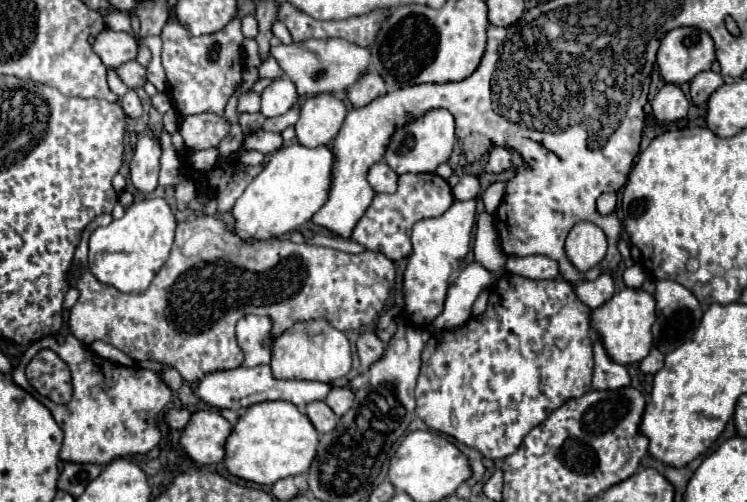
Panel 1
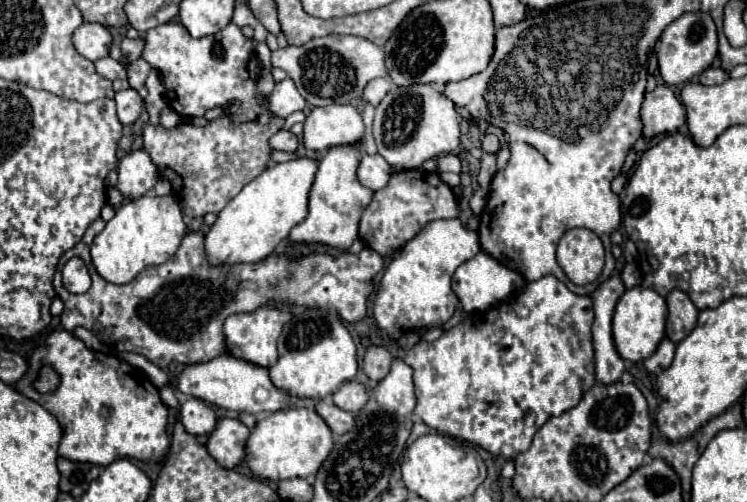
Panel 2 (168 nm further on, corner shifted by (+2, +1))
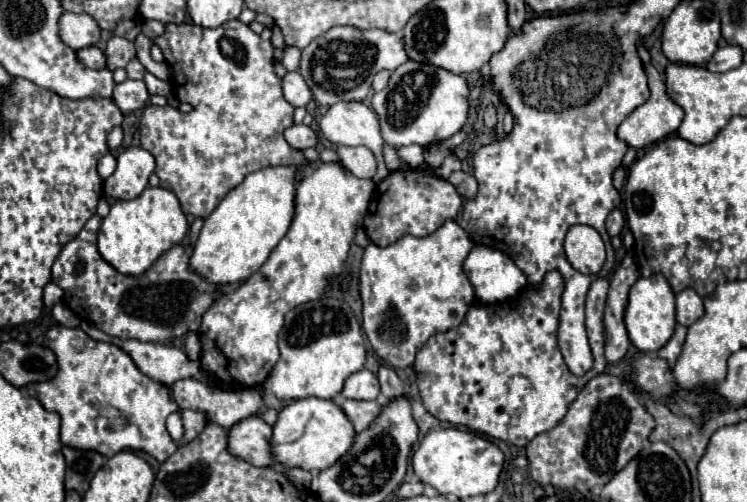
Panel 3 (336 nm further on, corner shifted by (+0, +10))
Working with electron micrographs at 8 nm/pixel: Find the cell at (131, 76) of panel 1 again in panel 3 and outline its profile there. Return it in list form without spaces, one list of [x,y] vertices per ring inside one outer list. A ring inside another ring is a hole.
[[[88,46],[88,48],[82,48],[82,50],[76,50],[76,56],[78,60],[88,66],[88,68],[106,68],[106,58],[104,58],[104,52],[96,46]]]

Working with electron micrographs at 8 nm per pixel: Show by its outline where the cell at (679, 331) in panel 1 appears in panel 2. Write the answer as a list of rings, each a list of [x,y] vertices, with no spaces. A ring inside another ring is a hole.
[[[680,289],[670,291],[670,295],[666,297],[666,305],[668,305],[666,337],[674,343],[680,343],[694,329],[698,319],[698,309],[690,301],[690,297]]]

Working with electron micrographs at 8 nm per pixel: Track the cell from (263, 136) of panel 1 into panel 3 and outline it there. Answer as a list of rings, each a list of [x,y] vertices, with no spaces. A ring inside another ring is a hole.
[[[294,124],[290,126],[286,132],[286,142],[298,150],[304,150],[304,148],[316,148],[318,146],[318,136],[316,132],[310,128],[310,126],[304,126],[304,124]]]

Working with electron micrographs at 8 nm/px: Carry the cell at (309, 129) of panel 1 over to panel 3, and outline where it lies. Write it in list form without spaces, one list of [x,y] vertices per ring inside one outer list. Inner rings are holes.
[[[338,102],[320,120],[320,132],[334,144],[342,146],[366,146],[374,152],[378,160],[380,174],[374,182],[382,182],[390,170],[384,164],[384,138],[380,134],[380,122],[376,112],[372,112],[362,102]]]

